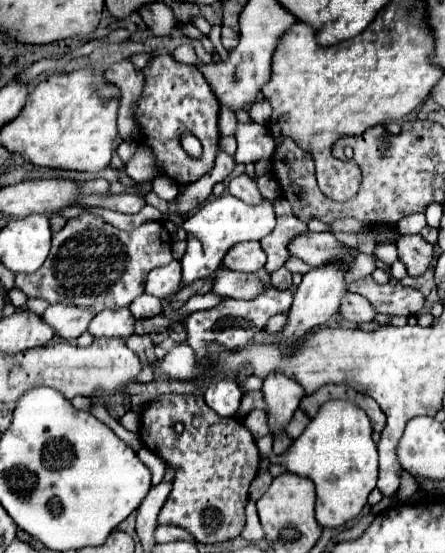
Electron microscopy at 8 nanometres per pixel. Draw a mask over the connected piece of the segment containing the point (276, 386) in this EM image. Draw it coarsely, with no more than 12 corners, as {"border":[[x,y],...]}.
{"border":[[282,373],[264,379],[270,435],[286,433],[304,389]]}

